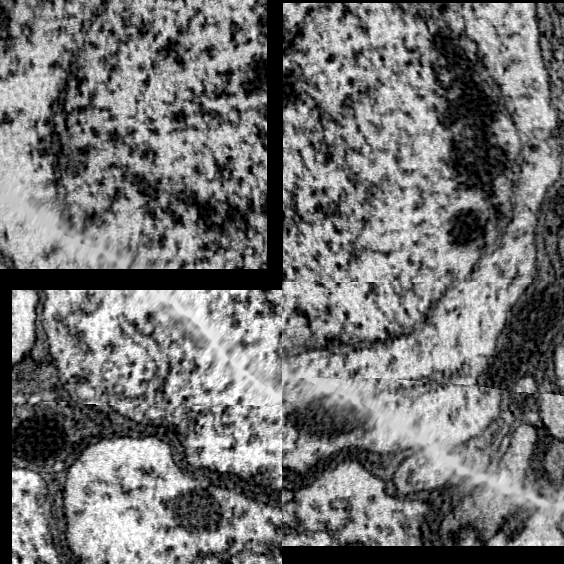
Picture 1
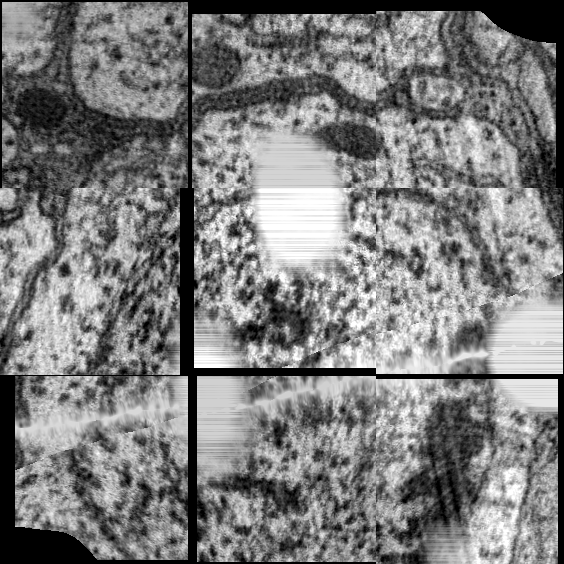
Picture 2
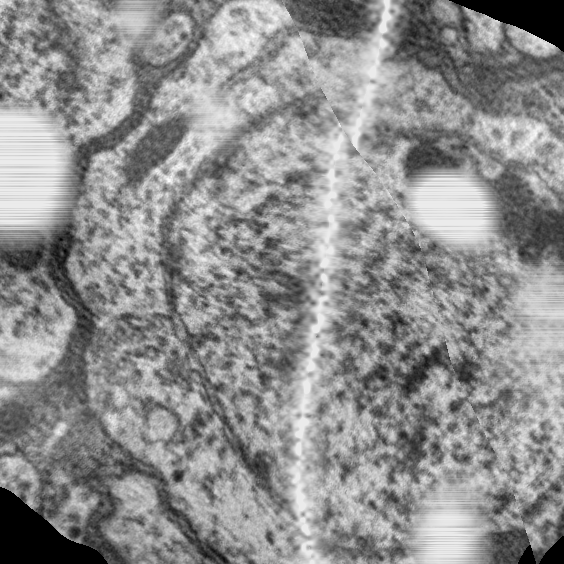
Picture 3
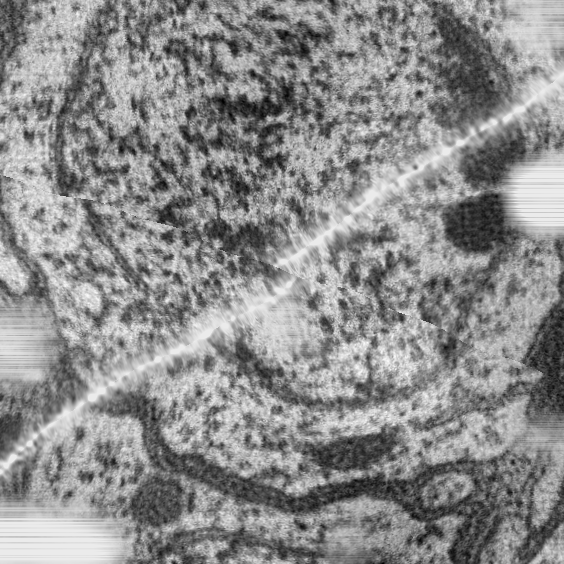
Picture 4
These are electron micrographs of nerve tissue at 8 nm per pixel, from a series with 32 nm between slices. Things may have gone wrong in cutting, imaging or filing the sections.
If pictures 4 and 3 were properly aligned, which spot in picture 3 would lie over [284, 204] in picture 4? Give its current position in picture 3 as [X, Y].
[369, 293]

